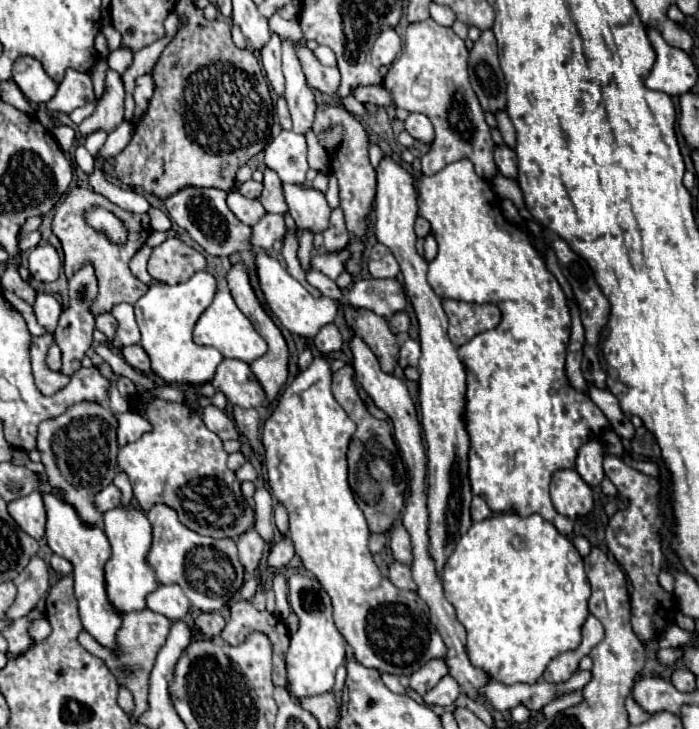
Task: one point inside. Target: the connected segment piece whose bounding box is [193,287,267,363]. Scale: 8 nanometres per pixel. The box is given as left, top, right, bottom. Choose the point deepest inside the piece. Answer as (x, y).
(222, 325)

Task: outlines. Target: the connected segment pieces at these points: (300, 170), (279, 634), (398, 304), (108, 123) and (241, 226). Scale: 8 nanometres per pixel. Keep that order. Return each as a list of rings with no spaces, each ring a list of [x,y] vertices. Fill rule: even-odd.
[[[281,131],[265,149],[265,165],[273,169],[283,183],[305,183],[309,169],[305,135]]]
[[[241,599],[231,603],[231,619],[221,631],[221,637],[229,645],[239,645],[251,631],[263,631],[271,643],[273,643],[273,663],[275,663],[275,673],[277,673],[277,685],[283,687],[287,683],[285,679],[285,667],[283,667],[283,657],[289,647],[289,631],[283,621],[279,621],[273,613],[257,611],[249,601]]]
[[[359,279],[349,291],[349,303],[361,309],[369,309],[381,317],[391,317],[403,311],[407,295],[397,279]]]
[[[109,69],[105,77],[105,93],[99,99],[95,113],[79,125],[79,133],[83,137],[97,129],[105,129],[107,133],[111,133],[123,121],[123,97],[125,97],[123,79],[117,71]]]
[[[187,187],[165,199],[167,215],[173,223],[177,223],[181,229],[189,233],[189,237],[205,249],[213,257],[229,257],[233,253],[251,251],[253,245],[249,243],[249,235],[253,229],[245,223],[241,223],[231,209],[225,203],[227,193],[221,189],[203,189],[203,187]]]

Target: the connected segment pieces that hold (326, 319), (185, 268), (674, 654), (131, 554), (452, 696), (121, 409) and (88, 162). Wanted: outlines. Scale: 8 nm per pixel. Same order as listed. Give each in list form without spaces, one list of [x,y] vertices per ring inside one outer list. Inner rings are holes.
[[[259,251],[257,257],[255,257],[255,267],[257,267],[257,279],[261,281],[261,291],[265,295],[265,303],[267,307],[271,309],[271,313],[295,335],[301,335],[301,337],[315,337],[317,331],[331,323],[337,315],[337,303],[329,297],[319,297],[319,299],[313,299],[307,289],[295,281],[287,269],[275,259],[271,257],[269,253],[265,251]]]
[[[167,237],[149,257],[149,275],[167,285],[181,283],[205,267],[205,257],[175,237]]]
[[[659,649],[657,651],[657,661],[661,665],[673,665],[679,657],[681,657],[681,651],[679,649]]]
[[[133,505],[115,507],[103,515],[103,529],[111,543],[111,559],[105,565],[105,583],[109,603],[123,615],[129,611],[145,609],[145,595],[157,587],[155,573],[147,563],[147,551],[151,547],[151,523],[145,513]]]
[[[445,675],[431,691],[427,691],[423,695],[423,701],[427,705],[441,705],[441,707],[449,707],[453,705],[453,701],[459,697],[461,689],[459,689],[459,683],[451,677],[451,675]]]
[[[113,373],[113,375],[111,375],[111,387],[109,392],[109,408],[115,414],[124,413],[125,411],[128,411],[130,406],[129,402],[120,395],[117,389],[117,379],[119,379],[119,375],[117,375],[117,373]]]
[[[77,145],[77,149],[75,149],[75,161],[77,161],[77,165],[85,171],[85,173],[91,173],[91,169],[93,169],[93,155],[83,147],[83,145]]]

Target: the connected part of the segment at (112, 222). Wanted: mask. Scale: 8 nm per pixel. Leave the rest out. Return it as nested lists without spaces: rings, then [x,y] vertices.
[[[91,207],[89,211],[85,211],[85,221],[97,233],[103,233],[111,243],[125,245],[125,223],[121,223],[121,219],[117,219],[117,215],[113,215],[111,211],[105,211],[105,207]]]

